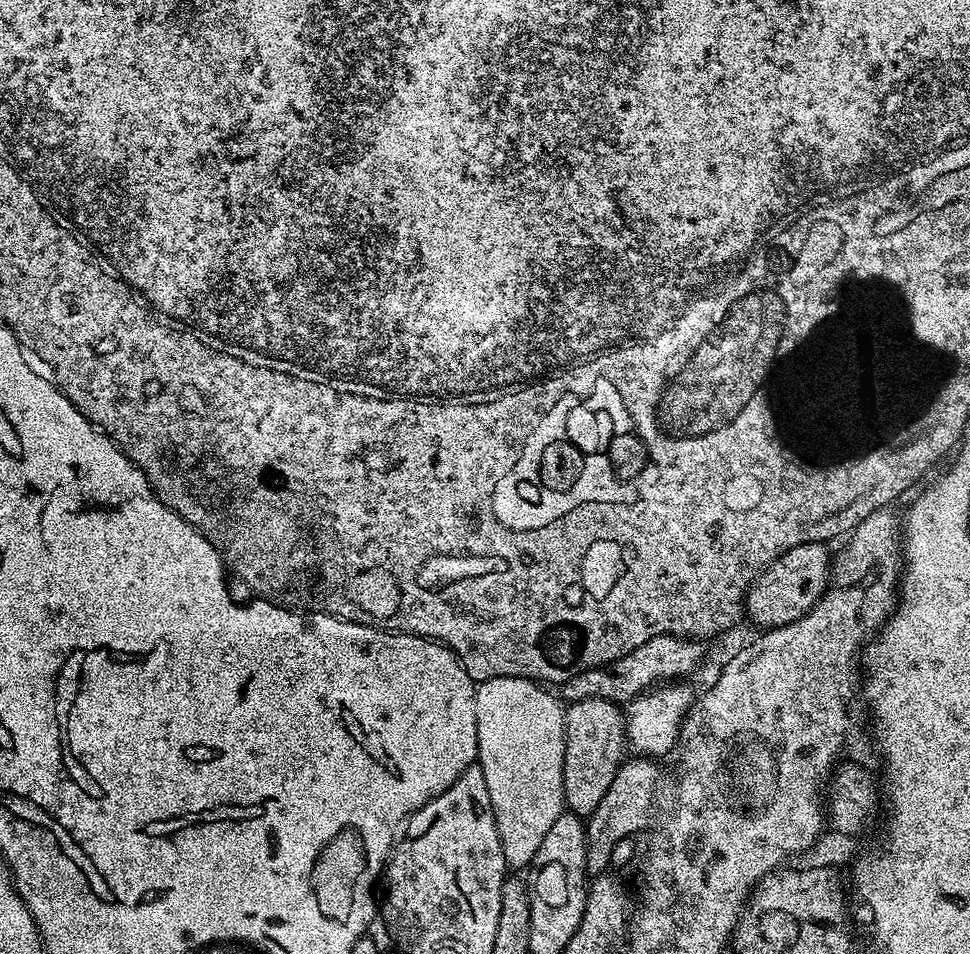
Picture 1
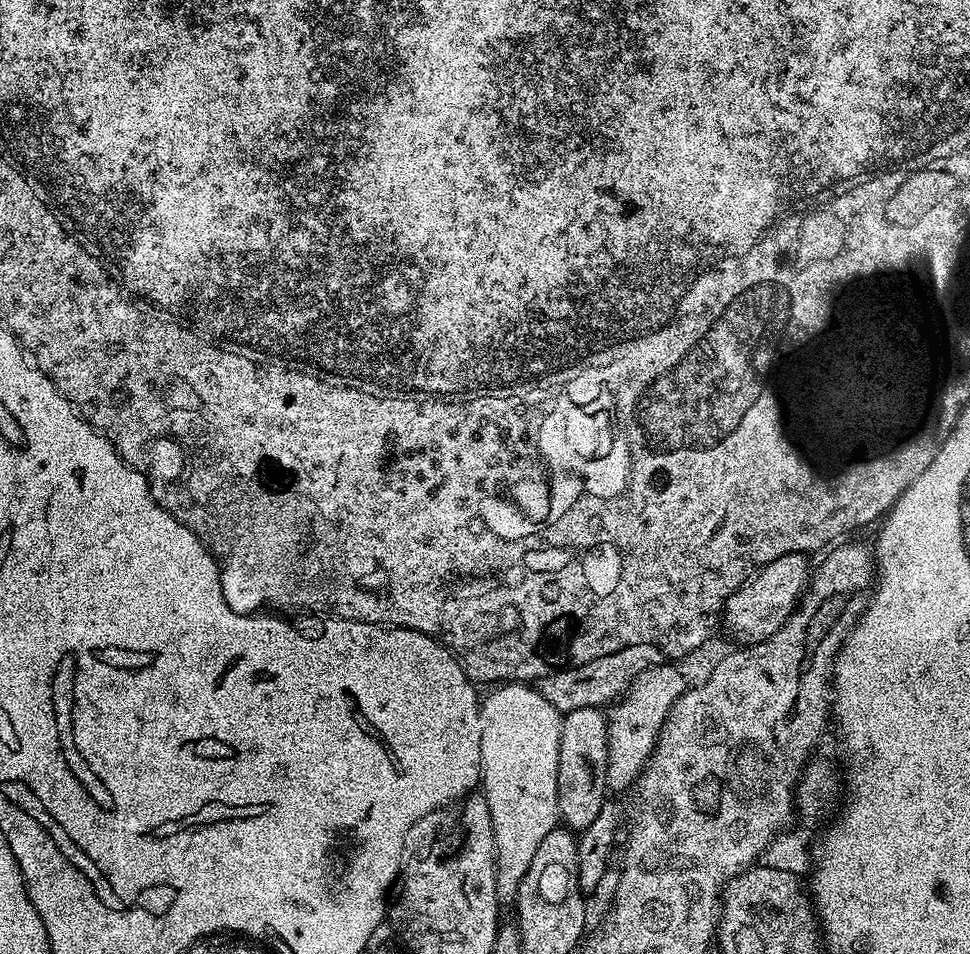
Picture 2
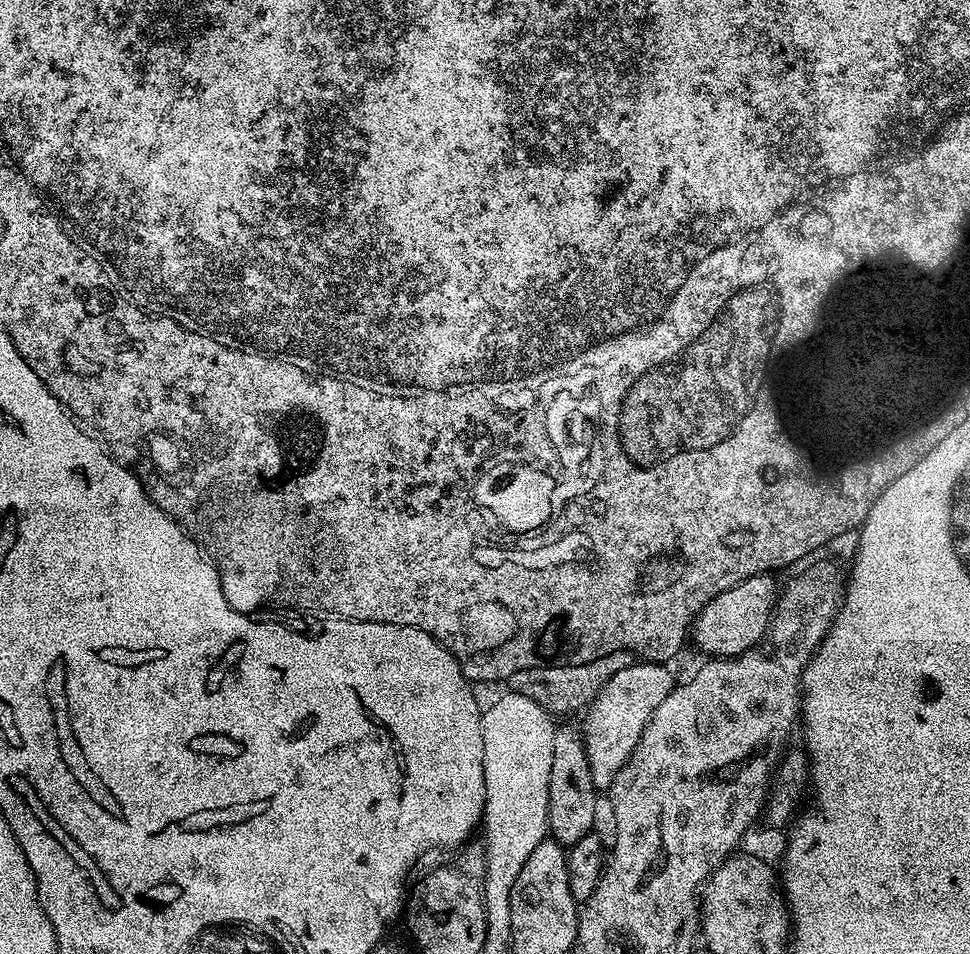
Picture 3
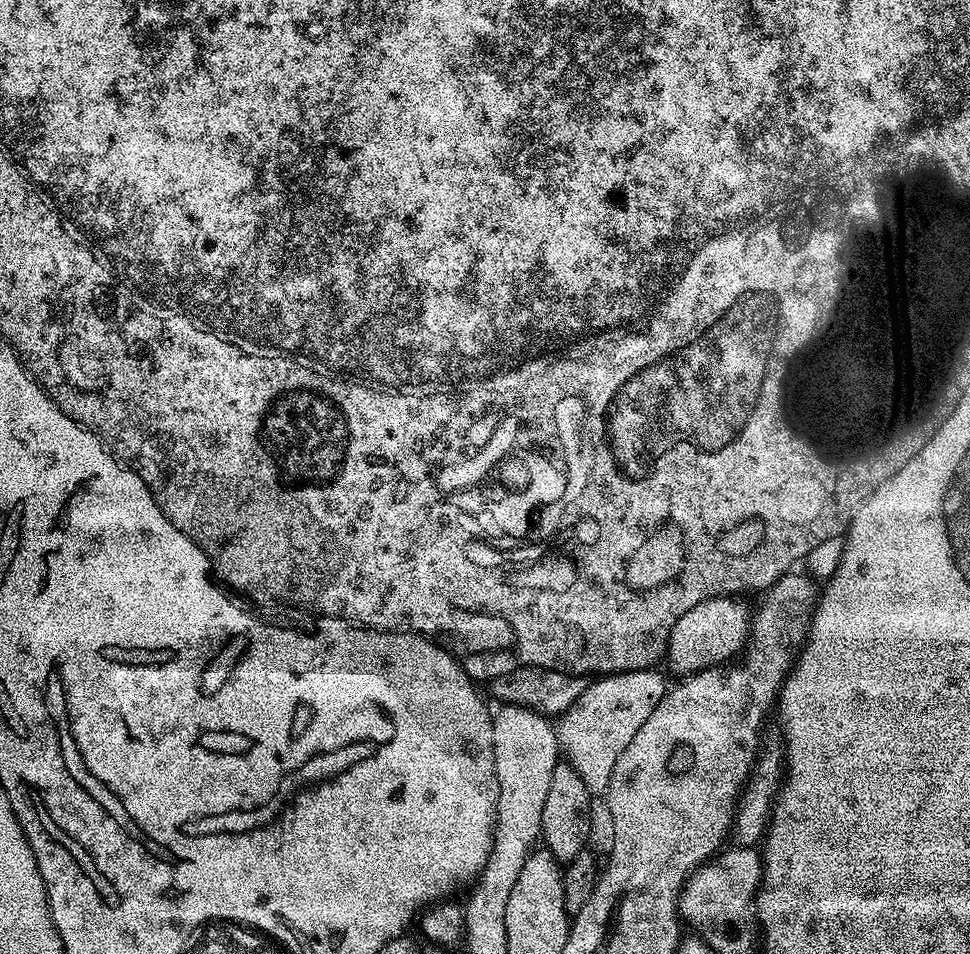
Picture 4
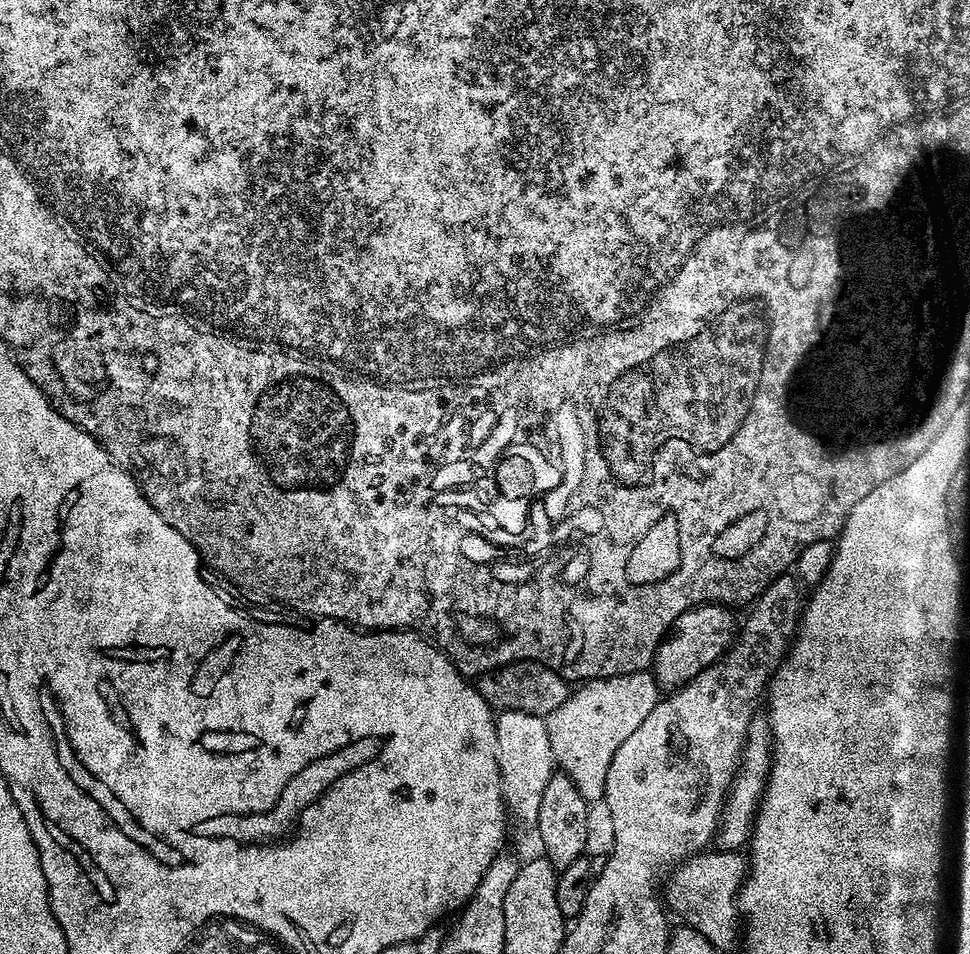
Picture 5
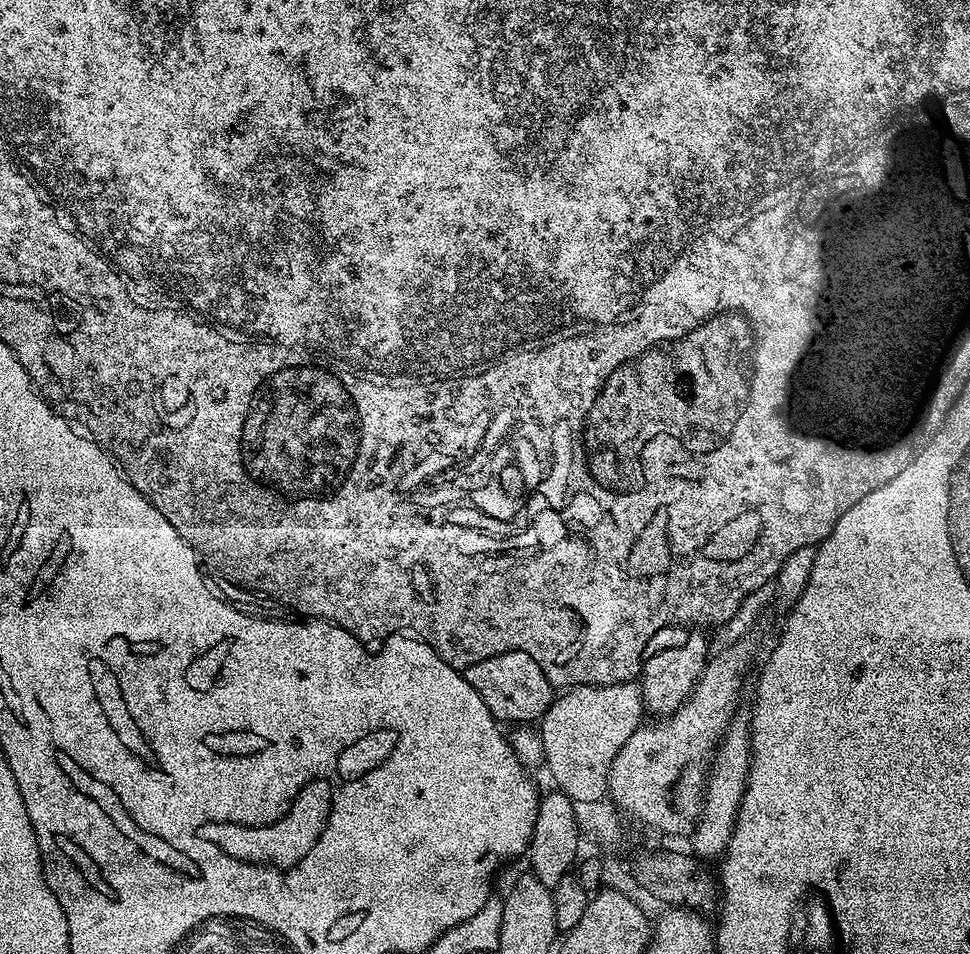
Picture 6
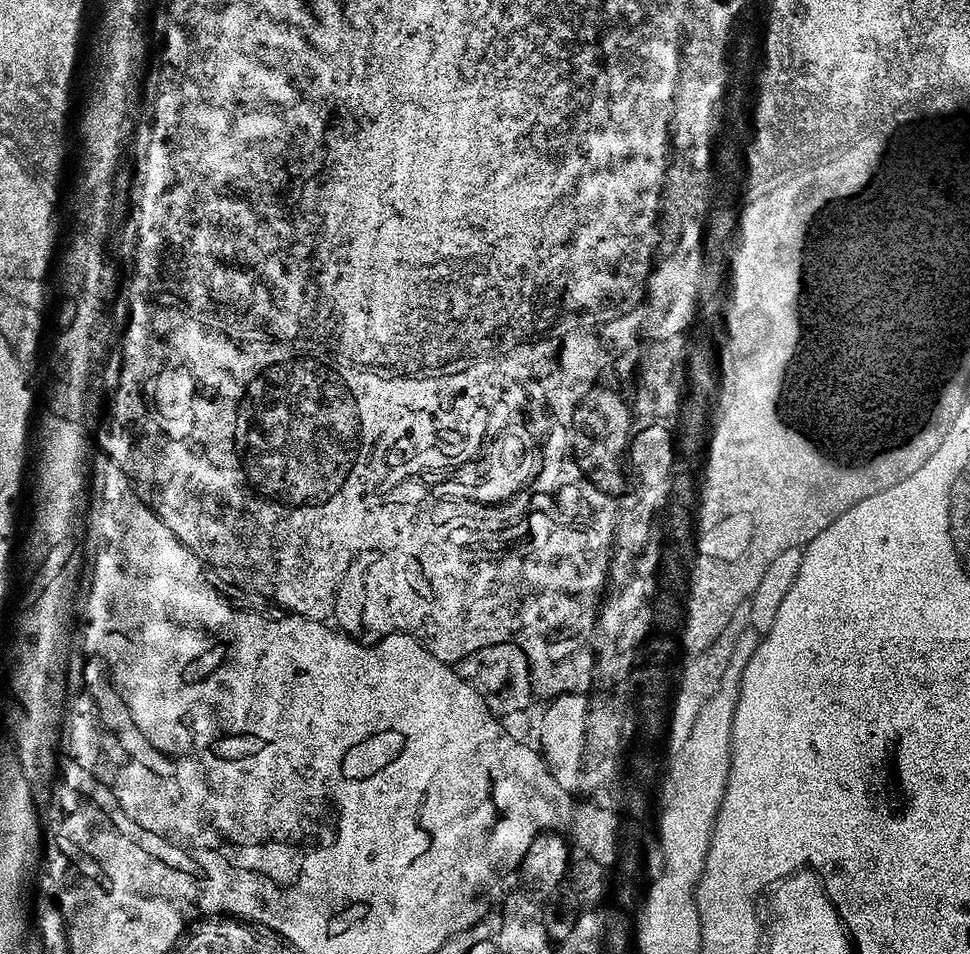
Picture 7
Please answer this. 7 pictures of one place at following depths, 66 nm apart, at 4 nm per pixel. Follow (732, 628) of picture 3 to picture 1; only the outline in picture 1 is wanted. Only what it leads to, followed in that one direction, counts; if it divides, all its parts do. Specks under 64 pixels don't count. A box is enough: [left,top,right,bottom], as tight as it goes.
[746,544,830,630]

